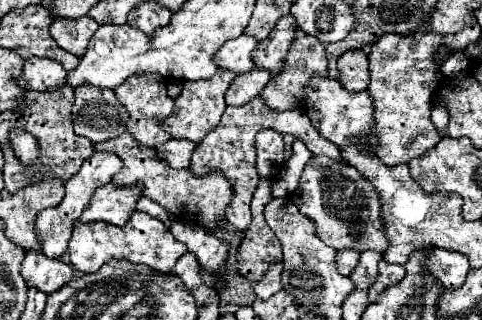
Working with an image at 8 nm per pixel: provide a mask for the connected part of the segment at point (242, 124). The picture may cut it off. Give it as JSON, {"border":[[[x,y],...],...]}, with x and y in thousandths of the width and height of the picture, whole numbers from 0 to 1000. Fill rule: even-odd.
{"border":[[[529,303],[529,309],[521,309],[521,322],[508,322],[500,334],[471,328],[450,397],[442,409],[434,409],[425,422],[425,434],[405,459],[400,491],[396,491],[396,522],[405,541],[421,541],[421,547],[429,534],[454,528],[488,572],[492,597],[488,597],[488,622],[471,647],[471,691],[492,722],[512,722],[512,709],[521,703],[521,622],[525,622],[525,603],[529,603],[533,572],[537,572],[537,547],[529,528],[529,422],[537,403],[550,403],[550,397],[562,397],[562,403],[583,409],[583,416],[604,416],[604,422],[629,434],[649,484],[707,497],[703,459],[695,459],[691,447],[670,434],[654,409],[654,397],[645,397],[645,378],[629,347],[591,347],[591,353],[562,347],[550,334],[541,303]]]}

